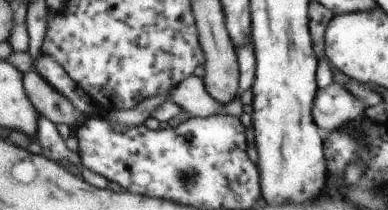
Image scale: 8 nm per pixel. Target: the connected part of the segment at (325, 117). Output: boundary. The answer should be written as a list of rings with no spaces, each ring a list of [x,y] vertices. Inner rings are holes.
[[[332,81],[317,89],[311,113],[315,125],[327,133],[363,116],[365,108],[359,98],[354,98],[341,84]]]

